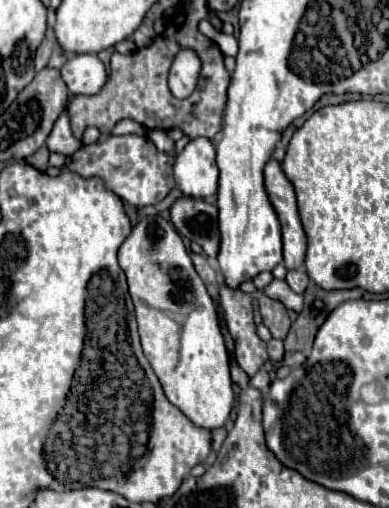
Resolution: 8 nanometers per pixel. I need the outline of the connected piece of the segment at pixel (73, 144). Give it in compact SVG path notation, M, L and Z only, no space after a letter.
M67 111L61 113L61 117L57 119L51 135L47 137L47 149L51 153L61 153L65 157L71 157L83 143L79 139L73 137L71 133L71 127L69 127L69 117L67 117Z

